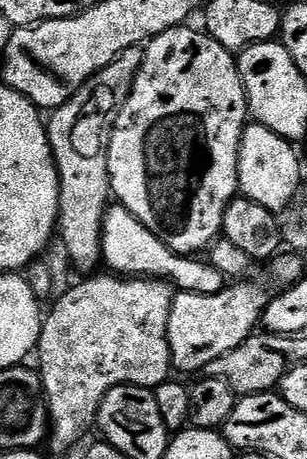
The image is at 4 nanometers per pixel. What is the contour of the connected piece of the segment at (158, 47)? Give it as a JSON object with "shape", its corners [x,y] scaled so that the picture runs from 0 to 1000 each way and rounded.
{"shape":[[[599,54],[593,59],[567,59],[550,63],[537,72],[524,72],[508,85],[489,87],[476,96],[472,109],[466,113],[466,131],[453,144],[453,155],[440,163],[440,174],[427,187],[427,200],[414,207],[410,216],[401,218],[401,229],[388,237],[388,253],[375,266],[375,279],[362,283],[358,296],[362,305],[349,318],[349,366],[355,368],[355,386],[362,388],[362,423],[381,436],[384,449],[404,451],[420,464],[433,464],[433,473],[446,481],[459,481],[459,490],[472,490],[472,499],[485,499],[498,510],[515,516],[518,523],[544,536],[557,547],[570,549],[577,556],[599,560],[635,560],[651,551],[645,547],[671,549],[678,540],[691,536],[717,519],[726,484],[733,481],[733,455],[743,447],[765,436],[779,425],[779,397],[772,394],[772,342],[779,340],[779,318],[785,316],[785,298],[792,296],[792,279],[805,275],[811,266],[811,235],[805,229],[805,205],[792,192],[792,179],[779,166],[779,139],[772,135],[769,122],[756,113],[739,111],[730,102],[713,96],[691,76],[678,76],[671,65],[648,63],[648,68],[632,68],[622,54]]]}

